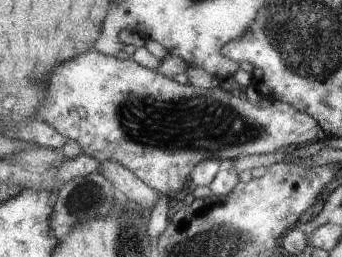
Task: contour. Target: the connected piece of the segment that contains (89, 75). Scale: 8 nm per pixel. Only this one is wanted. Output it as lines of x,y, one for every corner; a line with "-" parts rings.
96,49
62,63
43,82
46,83
47,94
39,108
38,119
52,125
60,135
76,141
84,154
101,162
119,163
148,187
167,196
181,191
190,183
189,177
201,161
218,160
224,166
240,158
240,155
274,153
282,147
290,147
292,143
302,145
318,137
316,119
285,101
264,96
260,97
260,101
250,101
247,96
232,95
220,86
220,82
213,88
180,84
133,59
118,59

